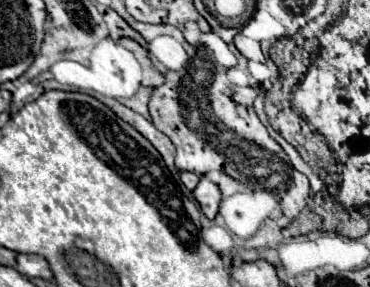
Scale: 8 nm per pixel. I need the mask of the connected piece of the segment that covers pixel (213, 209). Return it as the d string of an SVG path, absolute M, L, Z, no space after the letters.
M200 176L200 182L198 182L198 186L194 188L192 194L198 200L198 204L200 204L202 212L206 214L206 218L212 220L216 216L218 204L220 204L220 190L218 190L218 186L212 180L208 180L206 176Z

